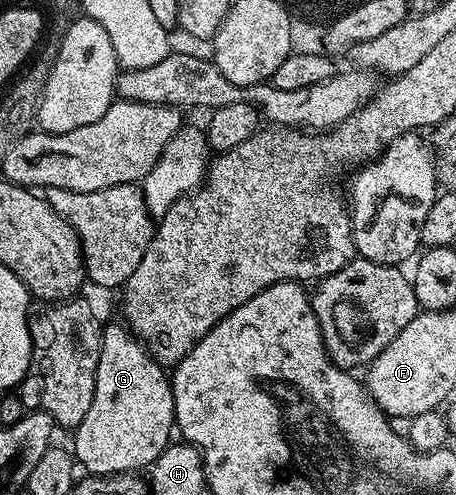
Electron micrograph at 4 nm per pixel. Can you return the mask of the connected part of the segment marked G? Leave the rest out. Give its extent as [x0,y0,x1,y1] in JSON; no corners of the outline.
[73,325,174,476]

